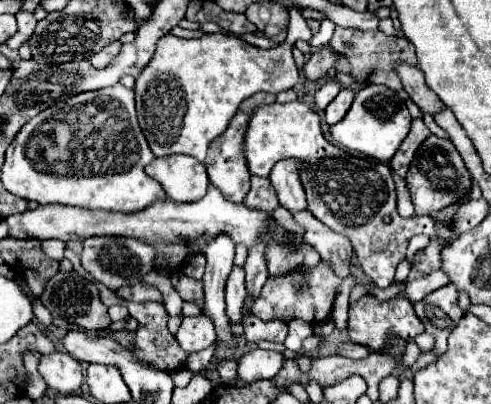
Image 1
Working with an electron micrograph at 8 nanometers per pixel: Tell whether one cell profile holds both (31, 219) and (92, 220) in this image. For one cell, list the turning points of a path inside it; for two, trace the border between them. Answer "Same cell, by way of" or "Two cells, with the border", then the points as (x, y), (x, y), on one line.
Same cell, by way of (62, 216)

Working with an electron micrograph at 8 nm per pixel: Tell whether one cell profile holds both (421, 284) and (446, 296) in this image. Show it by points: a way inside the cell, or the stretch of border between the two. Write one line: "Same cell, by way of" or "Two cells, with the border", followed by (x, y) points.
Two cells, with the border (414, 304), (424, 299), (429, 293), (434, 293), (437, 289), (449, 285), (450, 282)

